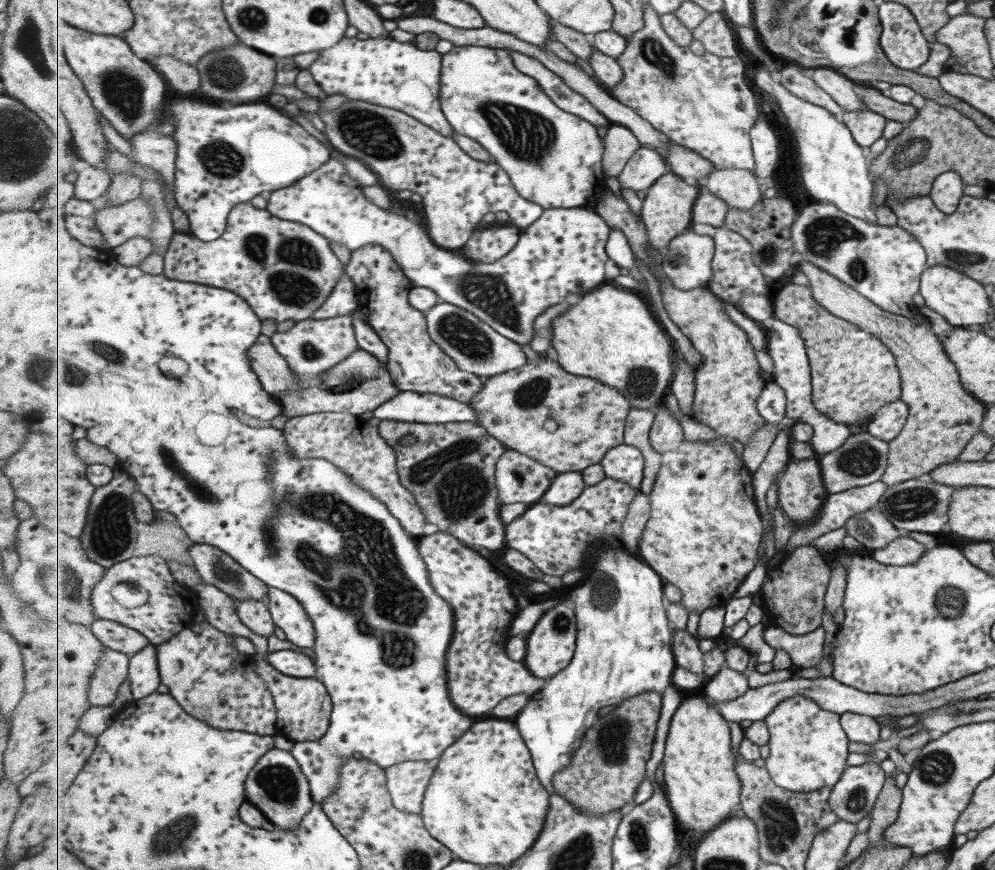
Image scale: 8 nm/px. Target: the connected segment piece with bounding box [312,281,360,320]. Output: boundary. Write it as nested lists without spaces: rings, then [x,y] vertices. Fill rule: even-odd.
[[[350,281],[339,282],[327,302],[312,316],[317,320],[325,320],[339,316],[347,316],[358,310],[360,298],[357,288]]]

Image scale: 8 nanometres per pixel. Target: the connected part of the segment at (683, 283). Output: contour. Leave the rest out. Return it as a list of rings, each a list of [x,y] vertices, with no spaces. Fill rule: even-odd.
[[[684,232],[675,237],[662,253],[664,272],[683,290],[707,287],[711,282],[716,253],[714,237]]]

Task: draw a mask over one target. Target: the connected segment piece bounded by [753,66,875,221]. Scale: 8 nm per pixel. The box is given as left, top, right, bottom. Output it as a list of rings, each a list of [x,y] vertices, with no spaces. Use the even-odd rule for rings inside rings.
[[[765,66],[759,67],[753,77],[758,89],[773,94],[786,116],[788,126],[795,131],[799,140],[799,154],[803,164],[803,178],[809,194],[814,202],[827,202],[835,205],[849,216],[866,220],[864,211],[870,211],[875,206],[873,202],[873,176],[865,164],[861,146],[854,140],[850,129],[838,122],[833,114],[813,101],[803,100],[790,92],[781,84],[777,76],[767,71]]]

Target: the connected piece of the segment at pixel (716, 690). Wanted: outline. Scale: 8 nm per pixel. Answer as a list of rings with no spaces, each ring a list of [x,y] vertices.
[[[725,667],[719,674],[708,678],[703,687],[707,698],[717,703],[738,699],[750,689],[747,674],[731,667]]]

